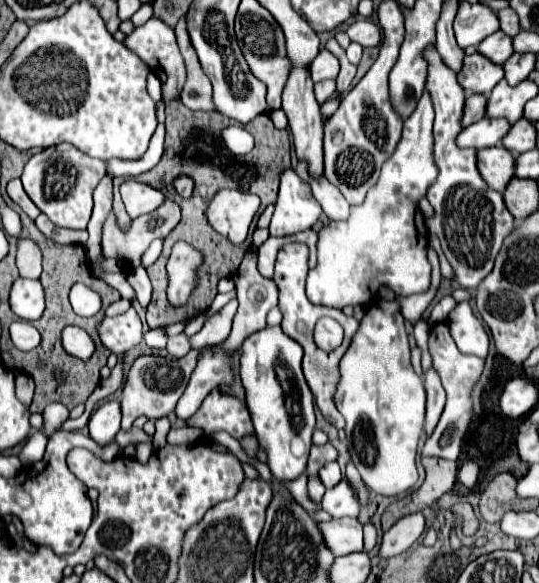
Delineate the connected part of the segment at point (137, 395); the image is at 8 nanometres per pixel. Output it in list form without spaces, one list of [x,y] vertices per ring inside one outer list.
[[[191,350],[185,358],[173,360],[163,358],[157,354],[143,354],[133,360],[129,370],[125,372],[123,390],[121,390],[121,430],[129,430],[135,418],[147,416],[151,420],[157,420],[161,416],[167,416],[175,410],[175,404],[179,402],[181,394],[185,392],[185,386],[189,382],[191,372],[195,370],[199,362],[199,350]]]

